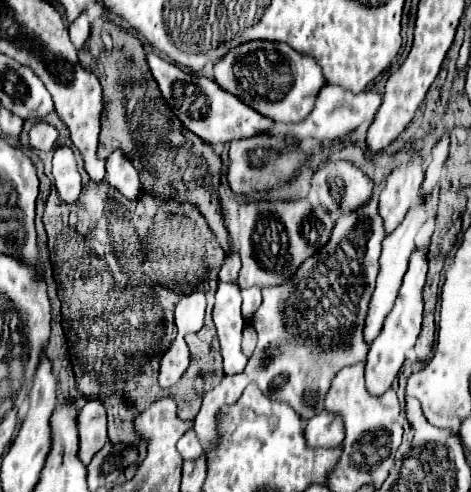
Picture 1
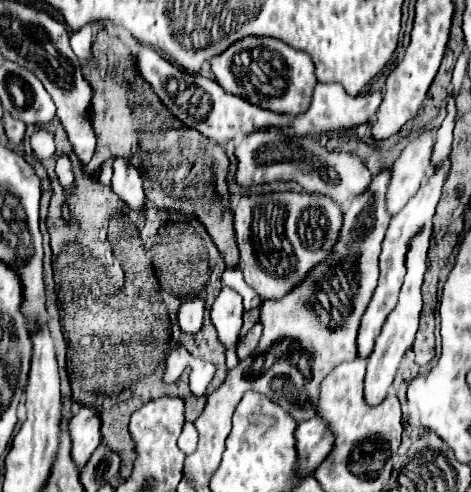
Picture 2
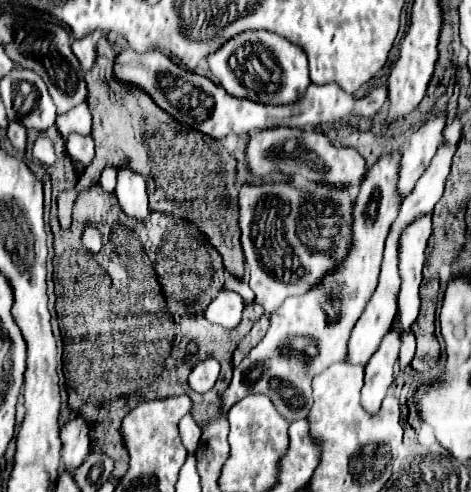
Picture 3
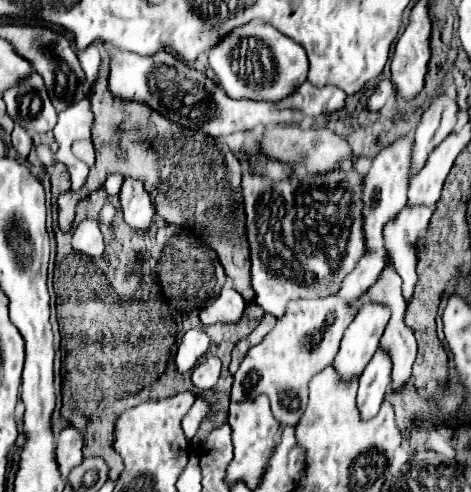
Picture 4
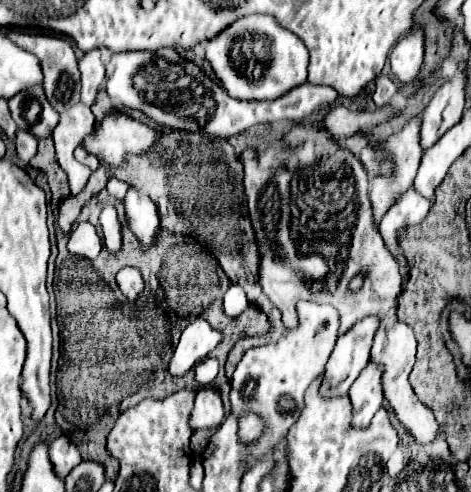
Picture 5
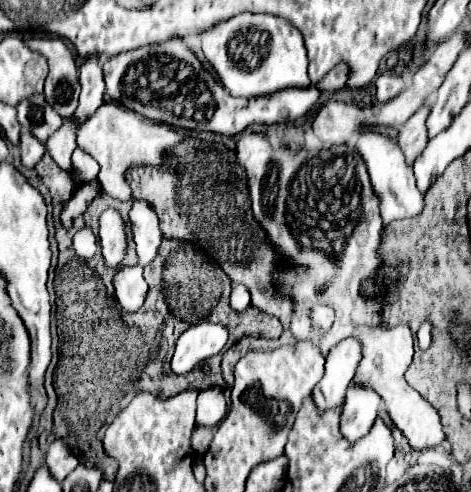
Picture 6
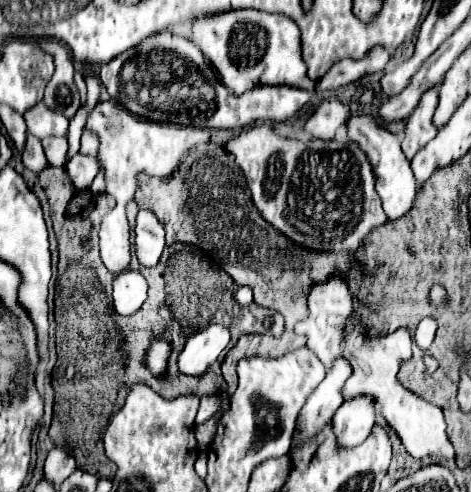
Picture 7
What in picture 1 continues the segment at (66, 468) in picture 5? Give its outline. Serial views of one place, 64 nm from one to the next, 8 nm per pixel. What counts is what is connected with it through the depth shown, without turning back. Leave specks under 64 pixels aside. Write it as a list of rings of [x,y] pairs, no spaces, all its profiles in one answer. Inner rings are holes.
[[[88,400],[78,412],[78,456],[82,464],[88,464],[92,456],[106,444],[106,410],[100,400]]]

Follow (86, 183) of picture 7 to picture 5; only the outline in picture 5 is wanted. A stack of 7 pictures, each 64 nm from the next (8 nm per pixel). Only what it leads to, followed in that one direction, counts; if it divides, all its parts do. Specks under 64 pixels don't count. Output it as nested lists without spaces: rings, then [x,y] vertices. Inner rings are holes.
[[[110,110],[110,112],[106,112],[104,120],[102,120],[98,126],[94,126],[94,130],[82,140],[80,146],[82,146],[86,152],[84,152],[82,148],[76,148],[76,150],[74,150],[74,158],[76,158],[80,164],[88,166],[92,172],[98,168],[98,160],[100,160],[100,164],[104,164],[104,166],[108,168],[108,172],[112,172],[112,170],[116,170],[116,168],[124,162],[126,156],[150,152],[152,146],[154,146],[154,142],[160,138],[160,134],[162,134],[162,130],[160,130],[158,126],[154,126],[154,124],[144,124],[144,122],[132,118],[128,112]],[[92,138],[98,138],[98,140],[102,140],[102,142],[90,144],[88,140],[92,140]],[[88,152],[90,152],[90,154],[88,154]],[[94,156],[96,156],[98,160],[96,160]],[[108,176],[108,181],[106,184],[106,190],[112,194],[112,196],[116,196],[116,198],[124,198],[126,196],[126,190],[128,190],[128,185],[114,176]],[[104,208],[99,215],[99,223],[102,227],[103,243],[110,254],[116,254],[122,248],[121,224],[116,215],[116,209]]]

